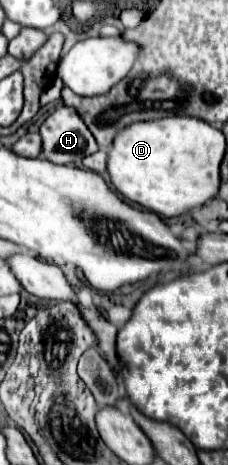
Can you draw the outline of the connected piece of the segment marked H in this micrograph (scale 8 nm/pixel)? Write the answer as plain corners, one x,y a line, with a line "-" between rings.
70,106
56,108
44,120
44,124
40,128
40,134
42,134
42,142
44,142
42,158
46,158
46,160
50,160
54,164
78,164
78,162
82,162
84,156
90,156
90,154
94,154
98,150
98,144
96,144
94,136
90,134
90,130
86,128
84,120

